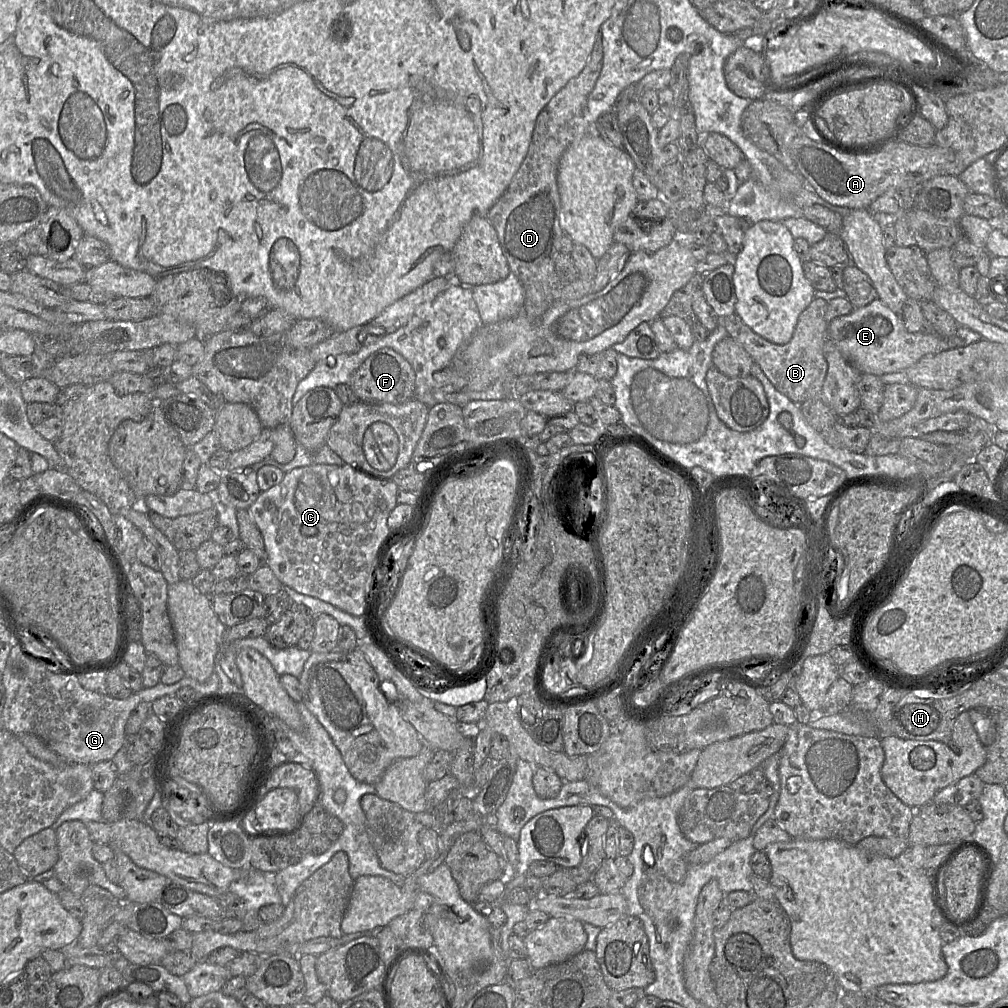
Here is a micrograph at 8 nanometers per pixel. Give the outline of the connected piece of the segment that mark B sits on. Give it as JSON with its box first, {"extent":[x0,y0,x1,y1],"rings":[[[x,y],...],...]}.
{"extent":[722,298,828,404],"rings":[[[814,298],[800,314],[791,340],[784,345],[767,341],[751,330],[742,319],[733,313],[722,319],[728,336],[740,344],[752,358],[777,391],[796,404],[803,404],[820,398],[828,365],[824,357],[824,344],[828,323],[825,320],[827,301]]]}

